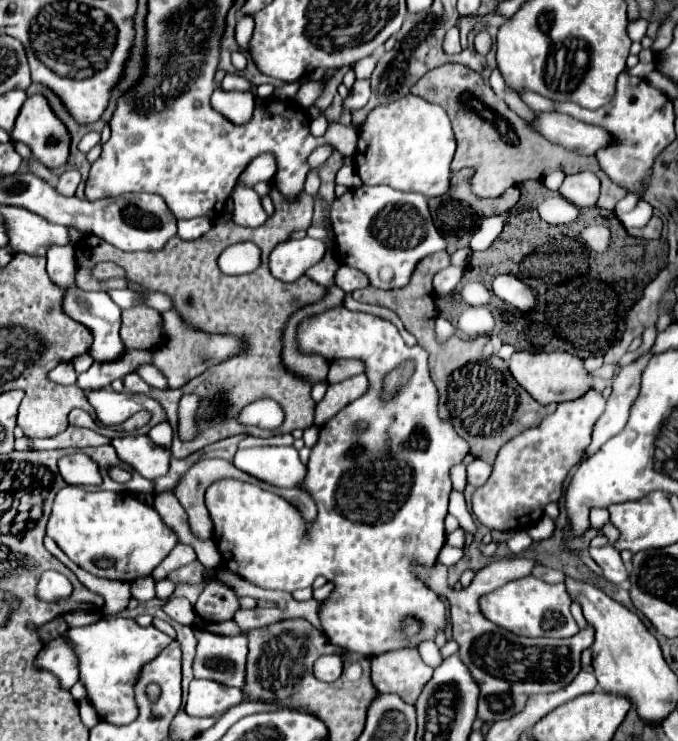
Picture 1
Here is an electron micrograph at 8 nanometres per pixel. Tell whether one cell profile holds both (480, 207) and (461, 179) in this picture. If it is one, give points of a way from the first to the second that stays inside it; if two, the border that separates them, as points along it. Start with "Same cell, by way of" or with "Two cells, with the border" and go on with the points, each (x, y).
Same cell, by way of (474, 202)

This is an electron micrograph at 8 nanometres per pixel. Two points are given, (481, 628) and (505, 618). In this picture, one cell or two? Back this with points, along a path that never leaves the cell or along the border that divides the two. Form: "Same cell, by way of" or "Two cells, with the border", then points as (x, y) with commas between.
Two cells, with the border (483, 598), (479, 601), (479, 607), (490, 622), (494, 622), (500, 628), (504, 628), (504, 630), (516, 634), (516, 636), (526, 637)

